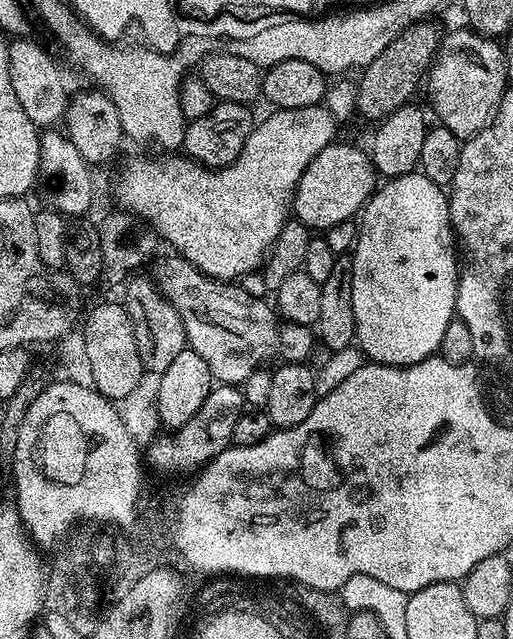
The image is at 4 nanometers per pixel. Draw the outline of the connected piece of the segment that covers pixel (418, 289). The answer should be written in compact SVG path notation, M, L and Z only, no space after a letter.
M419 173L397 175L389 178L385 185L377 186L372 198L364 205L362 218L358 223L356 246L352 257L352 300L354 301L354 321L356 322L355 342L359 350L373 363L385 363L388 367L409 367L423 359L435 356L440 349L442 333L446 333L446 325L456 315L456 281L458 278L458 244L452 230L452 218L448 212L448 195L445 188L434 185L430 177Z

